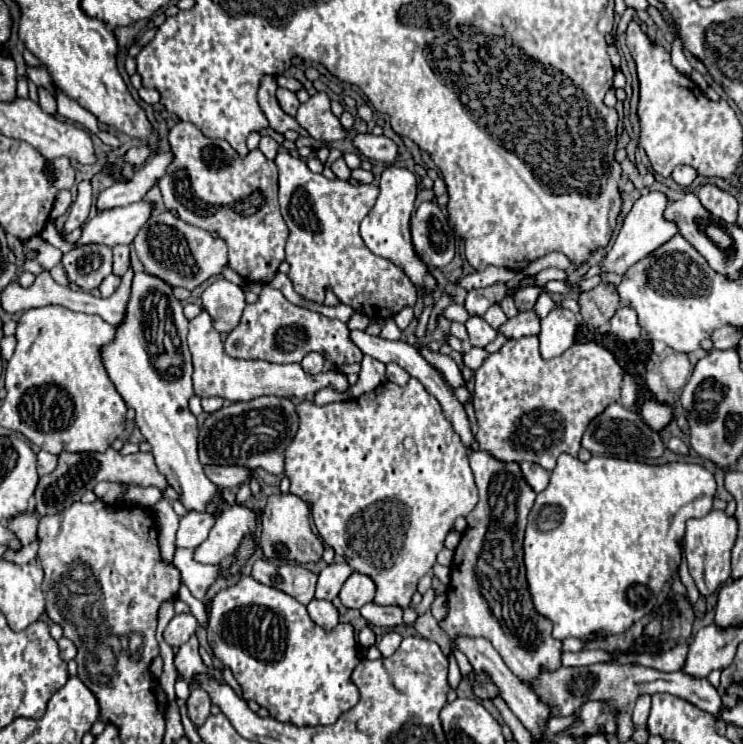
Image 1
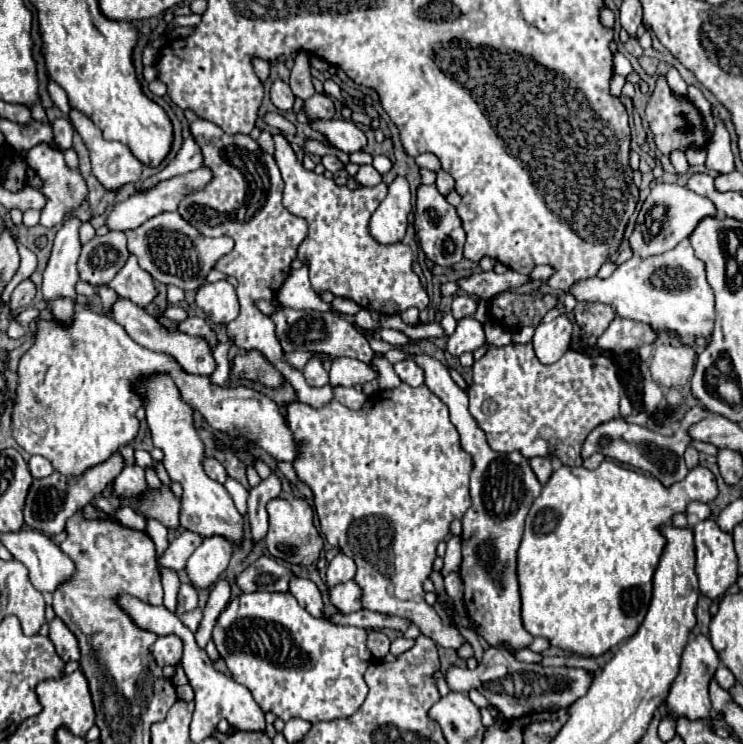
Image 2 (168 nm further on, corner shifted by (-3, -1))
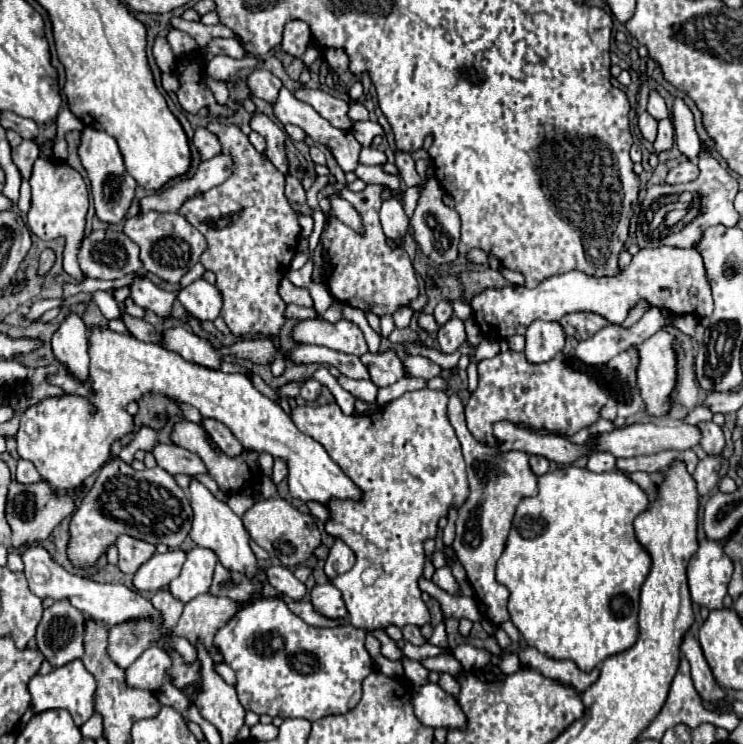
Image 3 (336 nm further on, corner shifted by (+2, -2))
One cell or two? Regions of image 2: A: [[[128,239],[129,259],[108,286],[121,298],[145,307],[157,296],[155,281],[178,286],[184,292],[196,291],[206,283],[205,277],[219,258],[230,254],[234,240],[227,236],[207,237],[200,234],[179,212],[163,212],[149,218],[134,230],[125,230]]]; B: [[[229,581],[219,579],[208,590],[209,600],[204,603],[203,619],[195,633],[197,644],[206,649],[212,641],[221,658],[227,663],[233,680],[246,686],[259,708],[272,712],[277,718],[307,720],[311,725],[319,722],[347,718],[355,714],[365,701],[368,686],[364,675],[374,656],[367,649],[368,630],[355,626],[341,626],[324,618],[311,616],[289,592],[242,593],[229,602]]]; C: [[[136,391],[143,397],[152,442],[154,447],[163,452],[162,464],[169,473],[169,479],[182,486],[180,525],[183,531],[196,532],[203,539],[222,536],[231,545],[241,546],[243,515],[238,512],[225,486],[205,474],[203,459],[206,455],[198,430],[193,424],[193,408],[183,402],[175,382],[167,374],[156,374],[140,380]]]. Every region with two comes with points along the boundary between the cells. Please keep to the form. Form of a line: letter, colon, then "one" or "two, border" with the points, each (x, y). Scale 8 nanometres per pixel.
A: two, border (130, 255), (133, 254), (135, 256), (137, 262), (154, 281)
B: two, border (229, 602), (215, 620), (211, 631), (212, 640)
C: one

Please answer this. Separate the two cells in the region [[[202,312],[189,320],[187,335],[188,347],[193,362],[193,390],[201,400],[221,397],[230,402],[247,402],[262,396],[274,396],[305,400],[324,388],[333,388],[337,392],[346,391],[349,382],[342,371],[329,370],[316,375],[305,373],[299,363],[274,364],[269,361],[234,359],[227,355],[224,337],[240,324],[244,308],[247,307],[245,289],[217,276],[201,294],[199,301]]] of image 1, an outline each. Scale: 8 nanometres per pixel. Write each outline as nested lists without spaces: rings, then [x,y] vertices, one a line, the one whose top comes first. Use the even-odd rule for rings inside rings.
[[[223,276],[213,279],[201,294],[199,303],[210,314],[214,329],[223,336],[236,329],[247,307],[243,286]]]
[[[205,309],[189,320],[187,335],[188,347],[193,362],[193,390],[201,400],[221,397],[230,402],[247,402],[262,396],[274,396],[305,400],[324,388],[333,388],[337,392],[346,391],[349,382],[342,371],[329,370],[316,375],[305,373],[299,363],[274,364],[269,361],[234,359],[227,355],[224,337],[212,326],[210,314]]]

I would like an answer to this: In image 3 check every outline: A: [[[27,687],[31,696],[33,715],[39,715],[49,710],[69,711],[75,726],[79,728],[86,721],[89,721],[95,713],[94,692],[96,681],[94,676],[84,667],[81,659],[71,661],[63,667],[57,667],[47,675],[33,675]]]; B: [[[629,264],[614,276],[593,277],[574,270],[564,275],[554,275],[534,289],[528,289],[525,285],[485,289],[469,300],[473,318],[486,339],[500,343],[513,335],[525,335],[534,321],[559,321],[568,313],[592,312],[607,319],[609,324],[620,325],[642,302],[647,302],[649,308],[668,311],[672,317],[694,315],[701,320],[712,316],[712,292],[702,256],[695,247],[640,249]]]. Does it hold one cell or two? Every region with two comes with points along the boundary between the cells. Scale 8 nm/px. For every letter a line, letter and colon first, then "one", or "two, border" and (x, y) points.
A: one
B: one

